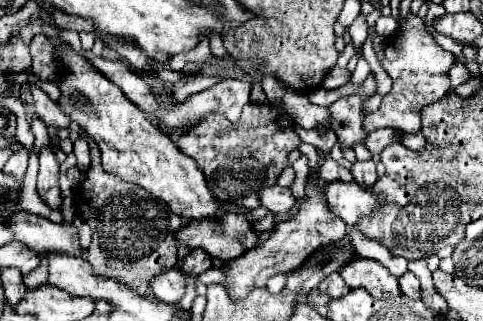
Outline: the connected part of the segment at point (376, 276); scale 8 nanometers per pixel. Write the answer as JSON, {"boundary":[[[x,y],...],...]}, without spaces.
{"boundary":[[[358,258],[358,262],[350,262],[350,266],[344,266],[340,274],[350,288],[364,288],[376,300],[388,296],[402,296],[398,278],[392,276],[380,262]]]}

